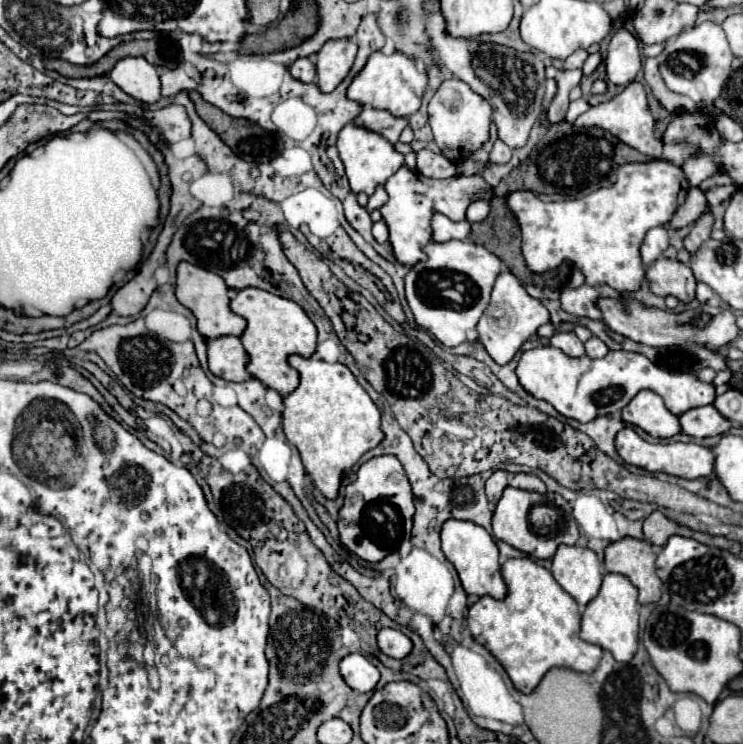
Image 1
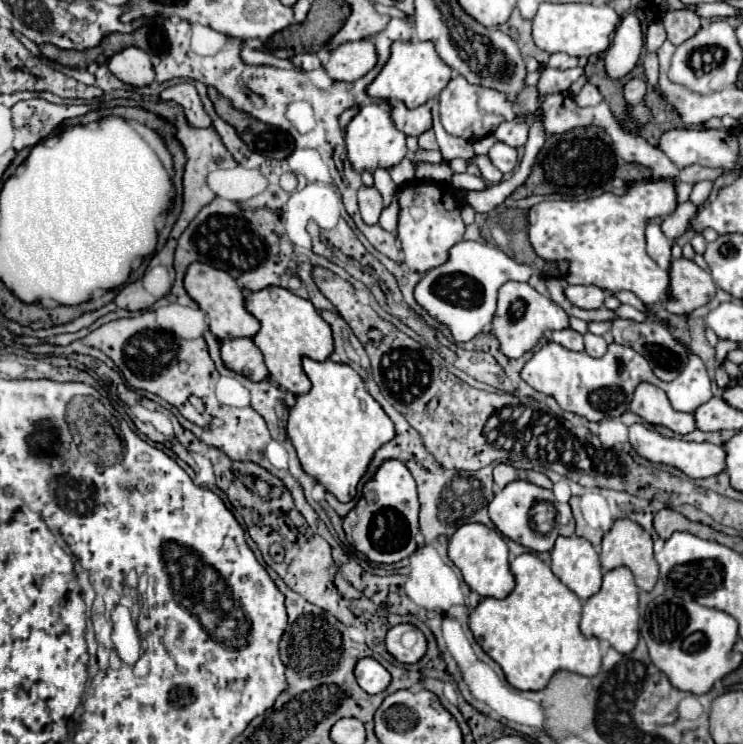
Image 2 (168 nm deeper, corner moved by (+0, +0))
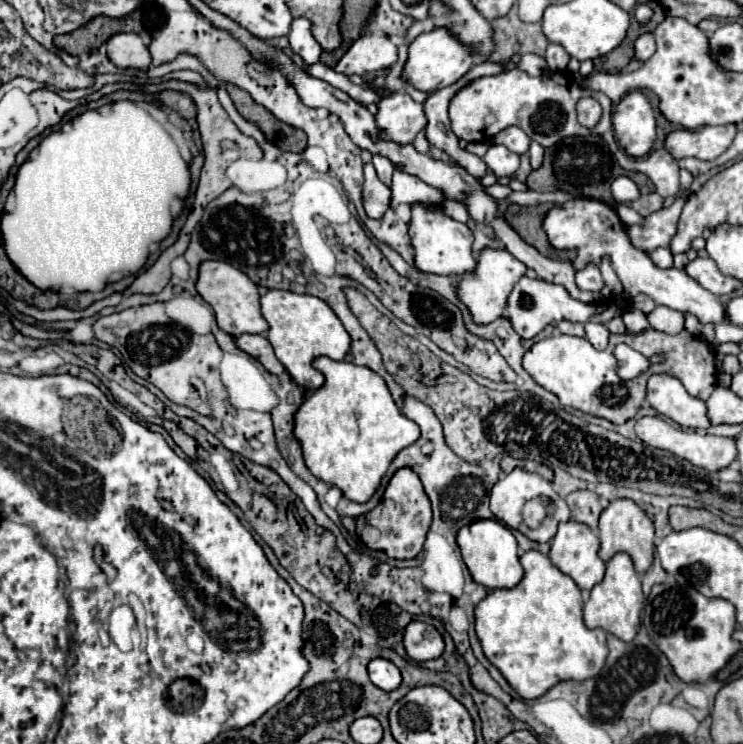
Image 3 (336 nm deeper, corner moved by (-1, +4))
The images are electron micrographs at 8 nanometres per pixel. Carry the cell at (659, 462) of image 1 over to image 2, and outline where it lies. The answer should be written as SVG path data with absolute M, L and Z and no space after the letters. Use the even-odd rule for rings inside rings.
M639 423L629 427L629 443L647 461L671 465L671 467L683 471L691 479L713 477L713 475L717 475L717 473L721 473L725 469L725 449L721 445L713 445L713 443L693 443L693 441L683 441L683 439L665 439L657 431L649 431L647 427L643 427Z

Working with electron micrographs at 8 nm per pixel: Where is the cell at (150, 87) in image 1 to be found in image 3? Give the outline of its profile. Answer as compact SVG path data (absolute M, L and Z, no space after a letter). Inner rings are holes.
M116 33L106 41L108 59L120 67L134 67L134 69L148 69L152 57L140 35L136 33Z

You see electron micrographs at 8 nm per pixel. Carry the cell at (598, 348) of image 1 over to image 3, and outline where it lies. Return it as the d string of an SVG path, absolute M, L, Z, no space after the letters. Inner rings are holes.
M586 323L586 339L596 347L596 349L606 349L608 347L608 335L610 331L602 323Z

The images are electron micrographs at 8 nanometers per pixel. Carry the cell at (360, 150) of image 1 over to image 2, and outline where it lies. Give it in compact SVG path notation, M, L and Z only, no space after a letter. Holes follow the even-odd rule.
M389 103L379 105L367 105L361 107L359 113L351 119L351 123L345 127L345 143L347 143L347 157L357 173L373 173L375 169L391 169L403 161L407 155L405 147L405 135L395 129L391 115L389 115Z

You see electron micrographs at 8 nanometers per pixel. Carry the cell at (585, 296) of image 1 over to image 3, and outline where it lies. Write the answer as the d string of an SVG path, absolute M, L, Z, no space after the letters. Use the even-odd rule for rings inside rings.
M586 265L584 269L578 269L576 271L576 285L582 289L582 291L594 291L598 293L602 287L604 287L604 281L602 281L602 275L600 275L600 269L596 265Z

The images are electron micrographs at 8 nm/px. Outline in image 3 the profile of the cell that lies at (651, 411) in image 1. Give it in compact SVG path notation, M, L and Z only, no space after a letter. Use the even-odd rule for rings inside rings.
M652 375L648 381L646 401L660 413L670 417L682 427L708 429L710 419L706 415L706 403L698 397L692 397L680 379L672 375Z

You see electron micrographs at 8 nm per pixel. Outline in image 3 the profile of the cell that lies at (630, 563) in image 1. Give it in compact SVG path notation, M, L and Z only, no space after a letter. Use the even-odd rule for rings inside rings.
M614 499L610 505L600 513L600 525L598 525L598 535L600 535L600 557L608 561L614 557L614 553L626 551L638 573L644 573L654 559L654 525L648 519L648 515L632 501L632 499Z

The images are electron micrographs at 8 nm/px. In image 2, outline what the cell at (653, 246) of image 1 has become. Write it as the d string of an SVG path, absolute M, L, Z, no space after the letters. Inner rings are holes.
M649 223L645 235L647 235L647 253L649 253L649 257L661 269L669 269L669 263L671 263L671 241L663 235L663 231L661 231L661 227L657 223Z

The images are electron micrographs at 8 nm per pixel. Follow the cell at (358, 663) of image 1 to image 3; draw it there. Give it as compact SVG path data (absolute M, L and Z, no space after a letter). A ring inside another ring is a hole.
M382 657L370 661L368 673L370 673L370 681L372 681L376 687L384 689L384 691L394 691L394 689L400 687L400 683L402 683L400 669L398 669L392 661L382 659Z

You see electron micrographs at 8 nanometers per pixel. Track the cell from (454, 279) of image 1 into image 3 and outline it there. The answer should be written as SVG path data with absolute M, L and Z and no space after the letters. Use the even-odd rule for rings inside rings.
M484 249L478 255L478 265L476 271L468 277L462 279L458 295L460 299L466 303L466 307L470 309L472 317L476 323L486 325L498 317L502 317L506 303L508 303L508 295L514 287L514 283L526 273L526 265L522 261L518 261L512 253L508 253L506 249Z

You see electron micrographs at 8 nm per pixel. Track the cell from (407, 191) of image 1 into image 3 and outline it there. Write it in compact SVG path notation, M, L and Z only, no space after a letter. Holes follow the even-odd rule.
M420 203L412 205L410 237L414 247L414 265L424 273L434 275L468 275L476 269L476 257L472 253L472 231L468 225L458 223L442 213L442 209L422 207Z

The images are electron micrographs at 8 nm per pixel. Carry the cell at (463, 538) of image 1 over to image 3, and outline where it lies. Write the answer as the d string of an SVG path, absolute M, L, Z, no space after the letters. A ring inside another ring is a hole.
M496 519L474 521L458 531L458 547L474 581L488 589L512 589L520 583L524 569L518 559L518 543L512 531Z

